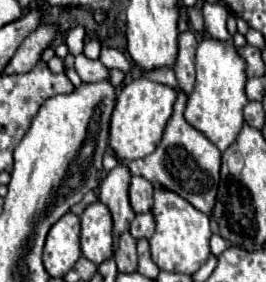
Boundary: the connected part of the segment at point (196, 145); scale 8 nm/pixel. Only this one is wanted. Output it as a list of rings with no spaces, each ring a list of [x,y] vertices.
[[[178,92],[174,114],[166,124],[164,138],[158,144],[158,148],[144,158],[132,160],[128,166],[134,176],[142,176],[152,184],[160,184],[160,188],[168,188],[168,192],[184,196],[184,200],[188,200],[194,208],[198,208],[204,214],[210,214],[216,202],[216,188],[220,180],[220,150],[200,130],[192,128],[184,120],[186,100],[186,94]]]

